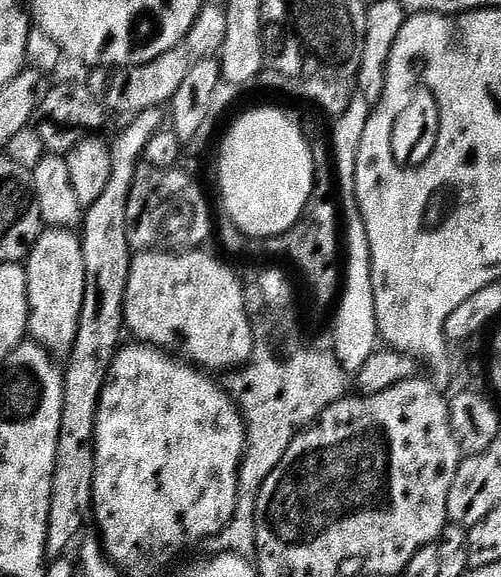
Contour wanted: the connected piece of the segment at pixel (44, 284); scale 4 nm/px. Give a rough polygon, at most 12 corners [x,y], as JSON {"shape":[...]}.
{"shape":[[75,229],[28,253],[28,334],[67,359],[86,300]]}

